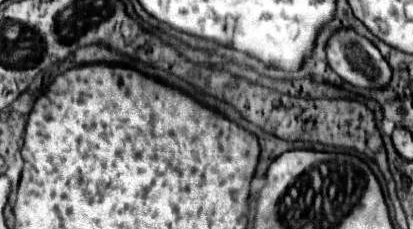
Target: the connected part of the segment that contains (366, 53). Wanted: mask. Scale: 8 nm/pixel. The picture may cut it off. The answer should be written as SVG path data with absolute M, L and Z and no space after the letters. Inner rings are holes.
M352 29L338 31L330 41L328 41L328 65L350 85L362 87L362 89L384 89L388 87L392 79L392 69L386 63L386 59L380 55L380 51L362 35L358 35Z

